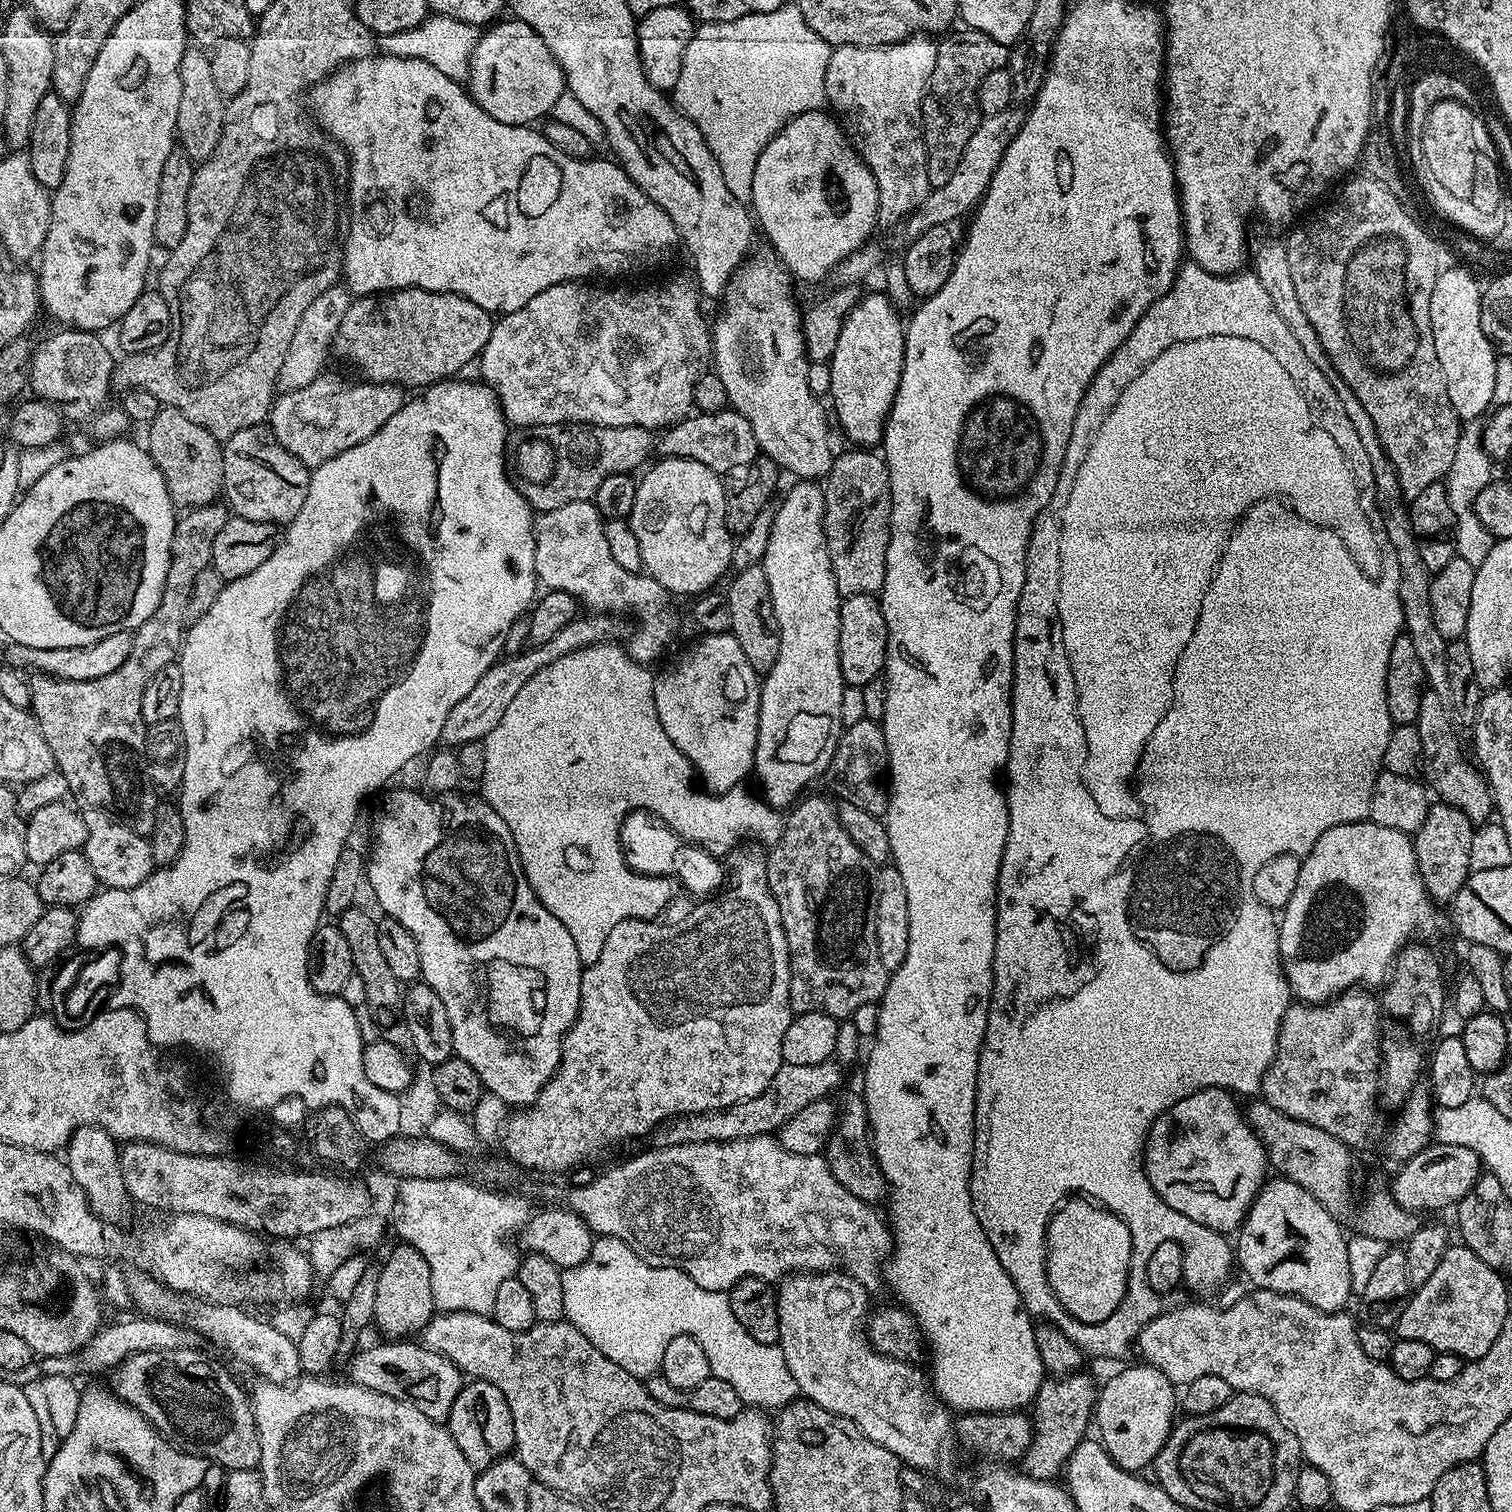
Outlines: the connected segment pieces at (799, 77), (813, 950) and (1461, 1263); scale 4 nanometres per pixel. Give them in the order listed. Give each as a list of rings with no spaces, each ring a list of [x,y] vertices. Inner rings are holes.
[[[796,2],[762,14],[746,14],[734,22],[701,23],[690,38],[690,46],[682,54],[682,74],[678,74],[674,103],[698,126],[702,138],[706,138],[710,154],[718,158],[722,179],[738,202],[747,205],[751,201],[754,166],[769,142],[798,114],[825,107],[826,66],[832,50],[833,45],[810,30]]]
[[[807,796],[787,813],[784,828],[771,845],[772,853],[766,856],[768,888],[778,902],[788,943],[792,971],[790,1002],[796,1014],[821,1012],[837,1018],[851,1018],[858,1006],[879,1001],[890,975],[890,969],[882,966],[882,958],[878,958],[878,942],[874,934],[878,868],[866,858],[866,854],[862,854],[862,850],[858,850],[854,838],[846,834],[842,822],[838,822],[835,807],[820,796]]]
[[[1449,1246],[1442,1254],[1441,1261],[1435,1267],[1424,1285],[1411,1293],[1410,1299],[1400,1310],[1400,1317],[1394,1329],[1401,1340],[1426,1342],[1433,1350],[1458,1354],[1465,1362],[1482,1358],[1490,1346],[1494,1346],[1494,1338],[1502,1334],[1502,1322],[1506,1322],[1506,1314],[1510,1311],[1508,1304],[1508,1288],[1504,1285],[1505,1277],[1496,1269],[1486,1266],[1474,1250],[1463,1246]]]

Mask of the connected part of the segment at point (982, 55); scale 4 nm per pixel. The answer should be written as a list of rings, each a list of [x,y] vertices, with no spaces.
[[[949,31],[936,45],[934,74],[930,74],[922,102],[926,170],[933,188],[950,182],[950,174],[954,166],[958,166],[958,158],[962,158],[970,134],[974,134],[982,119],[980,107],[976,105],[976,91],[982,78],[986,78],[990,70],[1005,67],[1009,58],[1009,45],[994,42],[994,38],[981,32],[956,31]]]

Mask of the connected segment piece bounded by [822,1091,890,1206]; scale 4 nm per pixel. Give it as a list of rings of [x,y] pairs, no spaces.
[[[859,1091],[843,1092],[839,1093],[841,1096],[840,1100],[838,1099],[835,1129],[832,1137],[828,1139],[822,1155],[830,1166],[830,1174],[834,1174],[834,1178],[838,1182],[842,1182],[842,1186],[846,1186],[846,1190],[850,1190],[850,1194],[854,1194],[854,1198],[864,1201],[869,1206],[876,1206],[879,1205],[878,1202],[883,1196],[885,1199],[889,1195],[890,1189],[878,1166],[876,1154],[872,1150],[868,1107],[864,1105],[863,1095]]]

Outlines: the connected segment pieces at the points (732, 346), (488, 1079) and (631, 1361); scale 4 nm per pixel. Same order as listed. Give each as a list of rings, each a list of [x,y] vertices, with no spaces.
[[[772,250],[766,252],[753,251],[751,256],[737,268],[731,280],[728,281],[728,287],[722,293],[722,301],[724,300],[724,313],[717,318],[716,324],[711,329],[712,334],[712,358],[714,361],[714,371],[722,378],[722,386],[726,386],[726,394],[728,395],[728,403],[735,411],[742,414],[742,418],[746,418],[746,422],[750,422],[750,430],[754,430],[754,438],[756,439],[759,451],[768,459],[772,460],[776,467],[785,473],[793,472],[793,477],[802,480],[819,481],[821,478],[827,477],[828,471],[832,468],[834,459],[834,451],[832,452],[832,444],[828,441],[828,420],[824,417],[824,408],[821,401],[810,390],[810,382],[808,381],[808,352],[804,349],[804,326],[802,323],[802,308],[796,305],[796,300],[792,297],[793,277],[787,268],[780,263],[780,257]]]
[[[396,788],[381,802],[380,809],[372,820],[372,853],[369,851],[366,856],[367,887],[372,887],[372,892],[380,903],[379,911],[402,922],[402,926],[410,930],[414,942],[418,942],[420,974],[423,983],[429,984],[434,994],[442,998],[442,1006],[446,1006],[446,1018],[450,1018],[452,1031],[453,1053],[470,1062],[470,1066],[478,1070],[478,1078],[485,1089],[498,1094],[498,1098],[502,1098],[504,1104],[509,1106],[533,1104],[544,1089],[544,1083],[556,1073],[556,1067],[560,1064],[560,1046],[570,1026],[576,1021],[580,1009],[582,965],[578,958],[578,946],[574,946],[574,938],[570,938],[566,926],[562,926],[562,922],[558,922],[558,918],[554,918],[554,914],[550,914],[550,910],[546,910],[546,906],[542,906],[542,902],[534,894],[520,865],[514,838],[510,830],[506,830],[506,822],[502,822],[502,818],[494,814],[494,810],[485,800],[479,795],[463,796],[463,791],[460,790],[442,792],[439,795],[420,792]]]
[[[613,1236],[597,1237],[592,1253],[563,1273],[564,1320],[586,1334],[626,1374],[637,1378],[657,1375],[671,1339],[693,1336],[710,1358],[712,1375],[734,1386],[741,1405],[778,1410],[797,1399],[794,1374],[782,1358],[779,1343],[763,1344],[750,1338],[730,1310],[728,1292],[706,1290],[680,1268],[647,1264],[626,1242]]]

